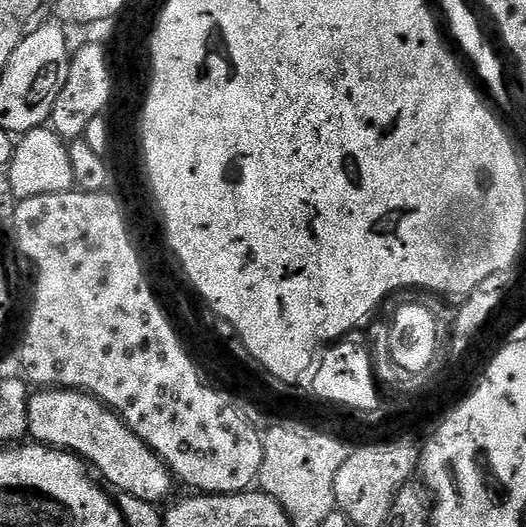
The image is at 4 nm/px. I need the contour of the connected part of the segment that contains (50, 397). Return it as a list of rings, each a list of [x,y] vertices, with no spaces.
[[[41,389],[34,392],[27,407],[27,423],[28,436],[36,444],[68,449],[77,454],[96,472],[98,469],[105,476],[104,484],[114,485],[118,494],[143,499],[156,506],[174,496],[175,478],[159,455],[155,455],[155,451],[151,451],[151,447],[147,447],[131,427],[127,427],[118,413],[90,393],[82,393],[79,389]]]

